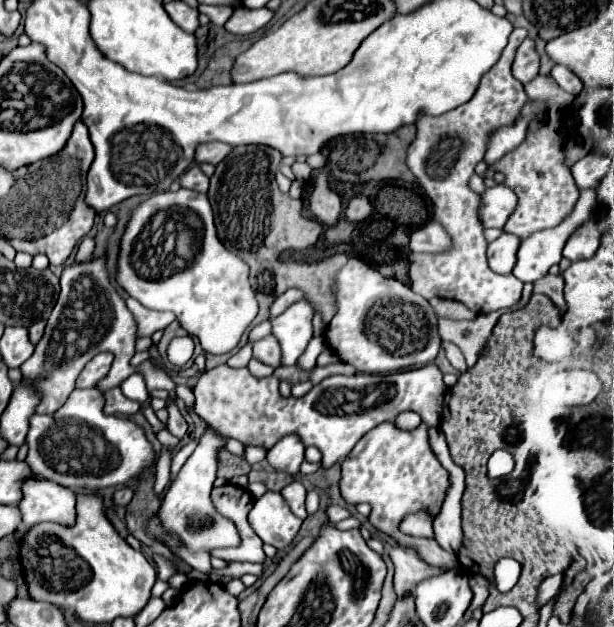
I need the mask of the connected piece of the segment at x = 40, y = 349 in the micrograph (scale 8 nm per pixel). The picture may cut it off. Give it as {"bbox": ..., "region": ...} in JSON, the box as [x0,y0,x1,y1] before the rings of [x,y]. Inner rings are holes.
{"bbox":[21,258,175,414],"region":[[[95,258],[85,264],[71,264],[61,274],[61,294],[51,310],[41,342],[35,346],[35,352],[25,364],[21,364],[23,380],[31,380],[35,390],[41,394],[41,402],[37,404],[37,414],[53,414],[63,406],[69,394],[75,388],[75,380],[83,366],[97,356],[99,352],[111,352],[113,364],[105,378],[98,384],[102,392],[119,386],[125,378],[139,372],[145,378],[147,390],[165,388],[175,392],[175,382],[157,368],[151,360],[145,360],[139,366],[131,366],[129,360],[135,354],[135,320],[125,306],[125,300],[111,286],[105,272],[105,258]]]}

